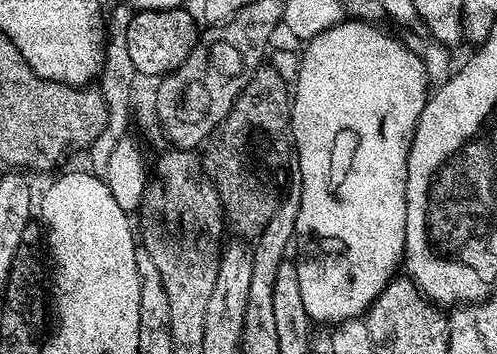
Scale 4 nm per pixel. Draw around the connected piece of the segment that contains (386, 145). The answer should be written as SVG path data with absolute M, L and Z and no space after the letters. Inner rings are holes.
M342 19L337 25L328 27L308 41L301 50L301 65L297 80L292 85L292 104L290 106L290 127L292 145L302 156L302 166L298 173L302 176L300 192L300 211L298 212L297 240L302 240L302 261L297 262L298 278L300 279L300 296L304 298L304 311L308 311L311 322L352 321L361 318L370 304L377 299L380 291L396 276L400 262L406 252L406 168L410 144L414 141L414 132L418 126L420 115L426 106L428 96L428 78L426 65L417 52L413 53L402 41L397 41L390 33L378 29L377 24L357 19Z

